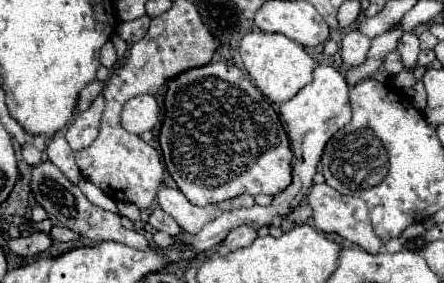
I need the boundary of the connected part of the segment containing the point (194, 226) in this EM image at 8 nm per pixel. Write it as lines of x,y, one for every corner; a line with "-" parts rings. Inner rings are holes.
164,187
164,189
158,191
158,203
168,215
172,215
178,221
178,225
184,231
198,233
208,221
216,219
224,211
232,211
232,209
240,209
240,207
252,207
254,205
254,197
252,195
238,195
234,199
216,203
216,205
198,207
198,205
192,205
186,199
186,195
182,195
180,189

